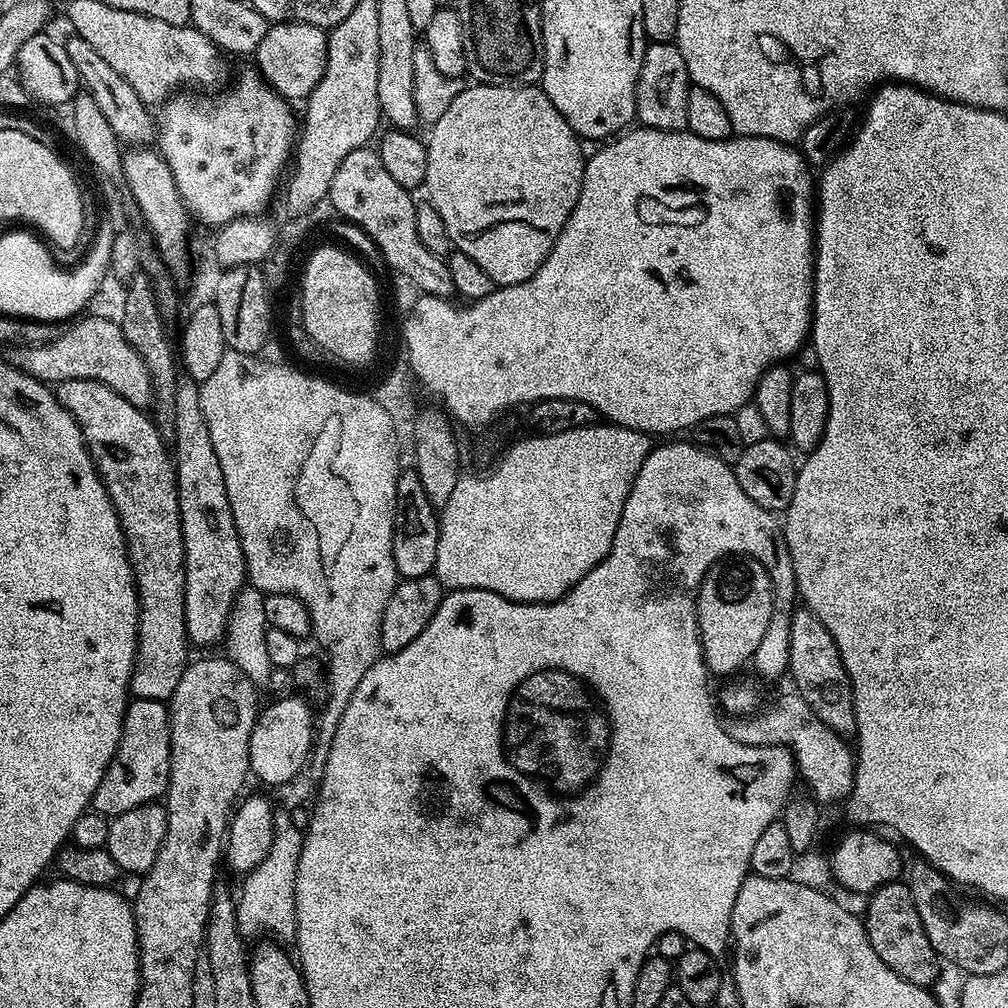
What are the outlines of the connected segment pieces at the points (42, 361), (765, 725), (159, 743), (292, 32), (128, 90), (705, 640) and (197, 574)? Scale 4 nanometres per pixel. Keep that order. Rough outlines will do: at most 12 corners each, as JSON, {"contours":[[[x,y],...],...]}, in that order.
{"contours":[[[88,316],[6,359],[45,382],[93,380],[147,409],[150,370],[115,319]],[[797,692],[733,719],[743,745],[784,745],[819,803],[845,801],[855,757]],[[133,699],[91,807],[105,818],[159,801],[170,708]],[[272,24],[254,53],[273,92],[307,101],[326,70],[328,32]],[[75,34],[63,41],[121,145],[151,145],[153,109]],[[752,556],[712,564],[696,598],[709,673],[739,673],[770,614]],[[195,383],[170,431],[189,641],[216,644],[248,570]]]}

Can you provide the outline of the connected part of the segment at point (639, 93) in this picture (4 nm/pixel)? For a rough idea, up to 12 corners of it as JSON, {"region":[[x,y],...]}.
{"region":[[649,43],[636,83],[645,128],[687,129],[690,81],[675,43]]}

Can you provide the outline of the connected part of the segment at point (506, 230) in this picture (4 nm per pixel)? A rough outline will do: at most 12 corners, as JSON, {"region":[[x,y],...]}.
{"region":[[464,87],[426,136],[453,249],[526,282],[578,202],[543,87]]}

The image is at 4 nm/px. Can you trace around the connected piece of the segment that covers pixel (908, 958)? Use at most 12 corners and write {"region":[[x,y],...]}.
{"region":[[907,883],[883,884],[862,919],[874,954],[923,988],[942,960]]}

